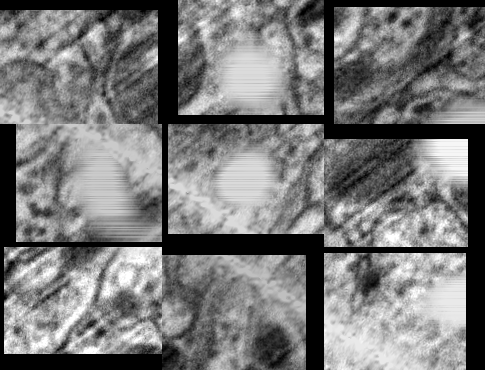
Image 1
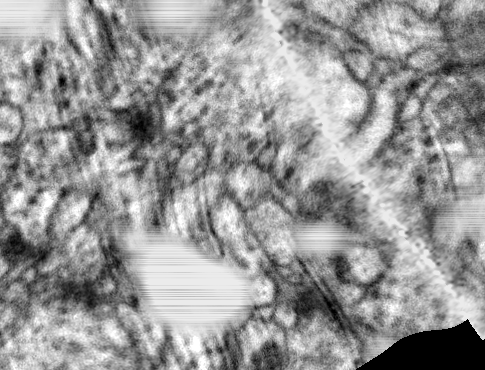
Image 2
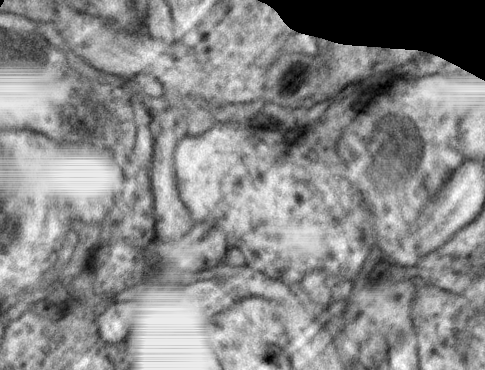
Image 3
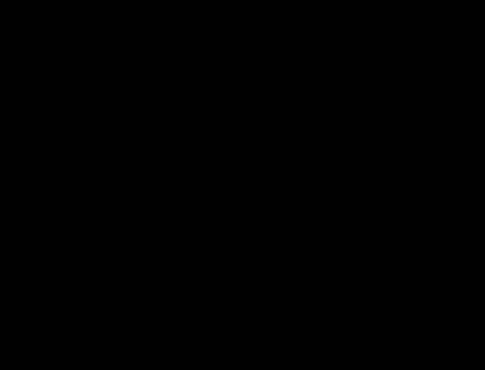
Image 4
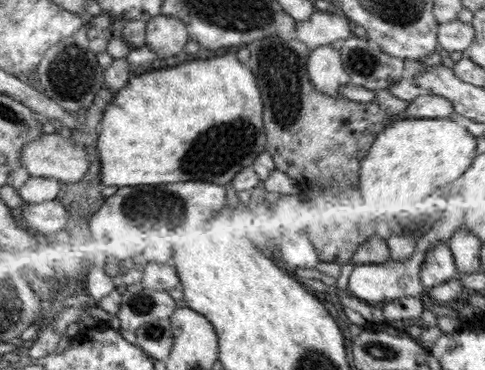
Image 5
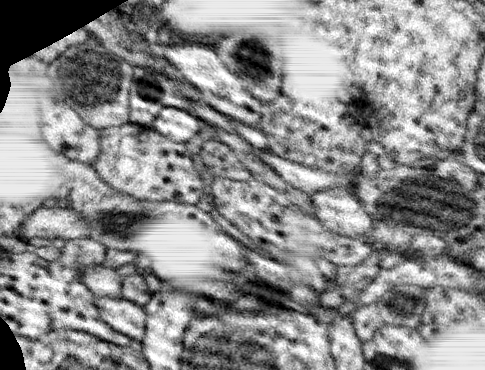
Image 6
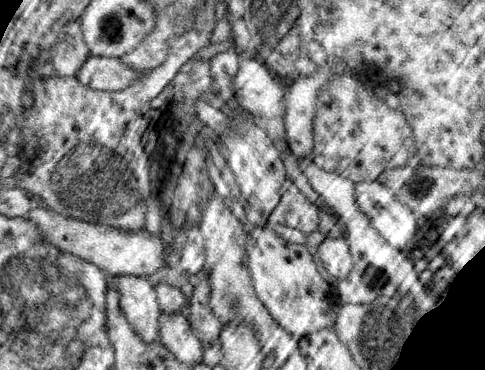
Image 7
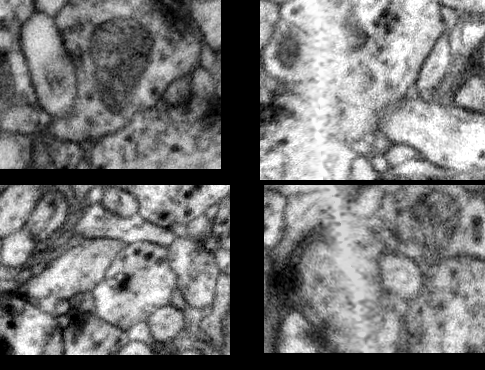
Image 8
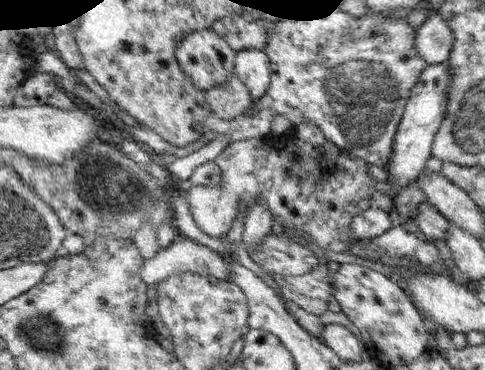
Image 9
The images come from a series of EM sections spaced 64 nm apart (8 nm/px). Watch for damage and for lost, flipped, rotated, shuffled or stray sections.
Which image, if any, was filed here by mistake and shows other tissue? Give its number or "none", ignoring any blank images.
5

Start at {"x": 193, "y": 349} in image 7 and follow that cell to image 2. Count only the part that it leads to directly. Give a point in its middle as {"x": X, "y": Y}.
{"x": 81, "y": 249}

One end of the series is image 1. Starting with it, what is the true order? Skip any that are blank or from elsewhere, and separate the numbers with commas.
1, 6, 7, 9, 8, 3, 2

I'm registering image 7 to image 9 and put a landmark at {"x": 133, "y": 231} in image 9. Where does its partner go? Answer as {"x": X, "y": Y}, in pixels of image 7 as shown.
{"x": 303, "y": 28}

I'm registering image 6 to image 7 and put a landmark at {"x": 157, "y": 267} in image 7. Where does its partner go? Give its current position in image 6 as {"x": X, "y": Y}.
{"x": 154, "y": 301}

